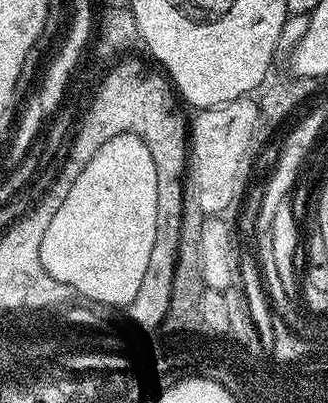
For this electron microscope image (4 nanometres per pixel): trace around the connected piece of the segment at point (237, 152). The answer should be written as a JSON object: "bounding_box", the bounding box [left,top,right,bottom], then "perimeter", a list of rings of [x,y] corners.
{"bounding_box":[186,97,260,217],"perimeter":[[[243,97],[225,103],[219,107],[204,107],[197,112],[198,115],[188,127],[188,166],[186,168],[186,194],[188,201],[196,205],[198,212],[206,217],[218,217],[230,206],[237,204],[246,194],[246,185],[252,178],[252,151],[250,146],[254,143],[254,134],[260,128],[260,112],[258,104],[253,98]]]}

